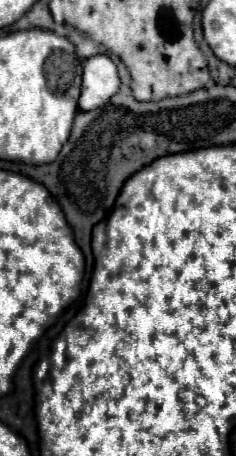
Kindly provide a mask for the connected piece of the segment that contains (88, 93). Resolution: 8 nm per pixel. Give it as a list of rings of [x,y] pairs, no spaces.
[[[106,54],[92,56],[84,60],[84,76],[82,76],[82,94],[80,94],[80,110],[96,110],[104,106],[120,88],[120,76],[116,64]]]

